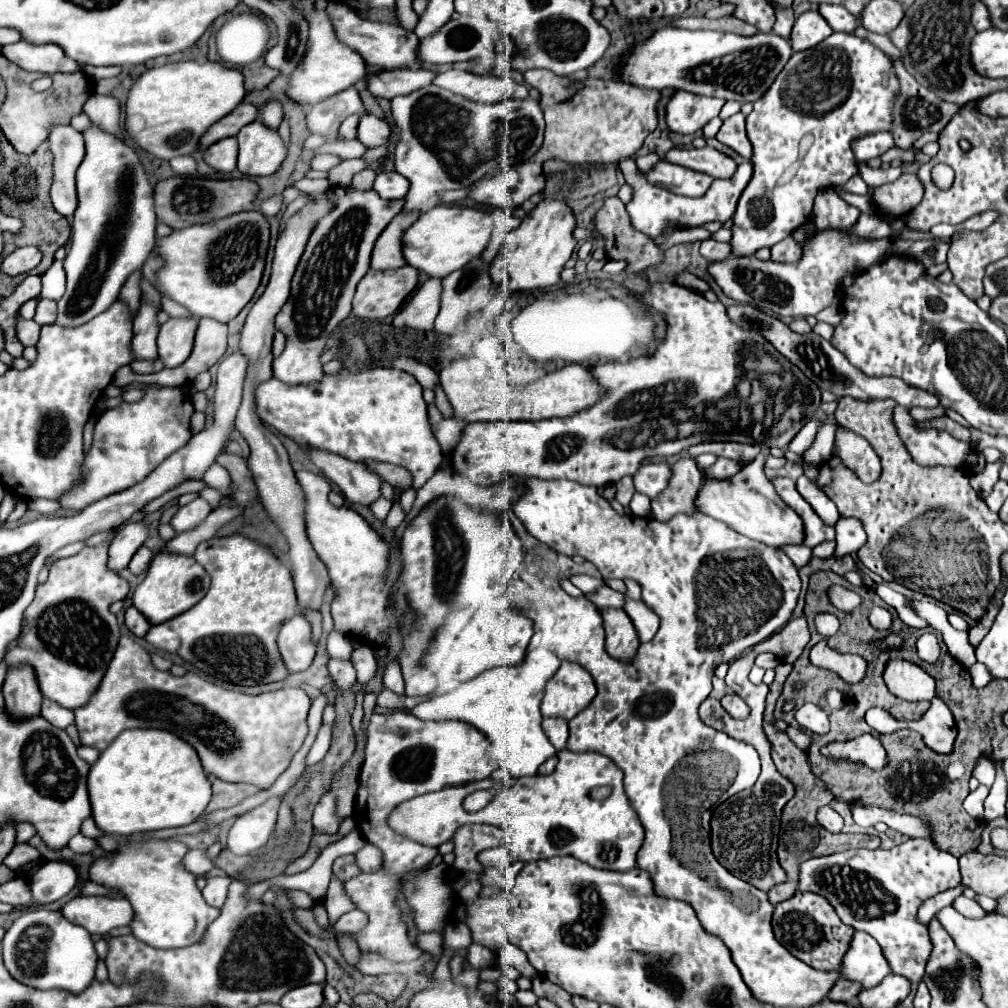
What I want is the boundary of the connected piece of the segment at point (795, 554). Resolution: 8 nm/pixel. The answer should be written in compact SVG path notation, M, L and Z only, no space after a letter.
M786 545L784 553L794 561L794 565L798 569L802 569L804 565L808 565L808 561L812 559L812 549L806 545Z

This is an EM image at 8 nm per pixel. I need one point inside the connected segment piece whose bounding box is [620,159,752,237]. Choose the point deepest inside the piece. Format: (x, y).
(652, 209)

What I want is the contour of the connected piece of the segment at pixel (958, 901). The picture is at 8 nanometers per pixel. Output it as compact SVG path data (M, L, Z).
M956 897L952 907L956 907L966 917L984 917L986 915L986 911L974 899L966 899L966 897Z

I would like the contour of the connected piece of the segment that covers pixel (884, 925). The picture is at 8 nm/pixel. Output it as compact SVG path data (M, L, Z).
M908 839L906 843L892 849L882 849L882 847L848 849L826 857L814 857L800 865L800 879L798 879L798 891L810 891L822 895L834 907L844 925L852 927L854 931L870 933L882 947L882 953L892 973L902 975L912 983L918 983L922 979L928 955L932 951L928 929L916 923L916 911L922 905L922 901L958 885L960 885L958 859L946 851L940 851L930 839Z

